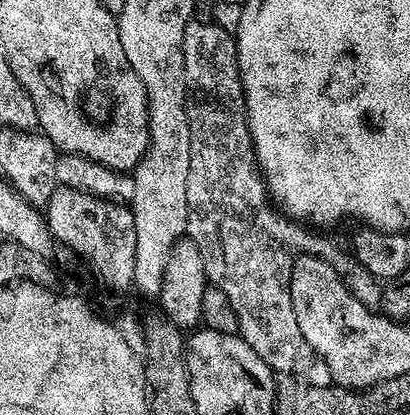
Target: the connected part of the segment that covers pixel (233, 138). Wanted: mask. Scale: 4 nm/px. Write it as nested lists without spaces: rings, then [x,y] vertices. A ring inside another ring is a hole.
[[[193,18],[182,34],[182,50],[190,122],[190,174],[186,174],[187,239],[198,246],[209,281],[230,298],[230,306],[234,306],[234,314],[238,314],[238,335],[248,343],[250,350],[271,366],[273,373],[288,373],[314,386],[331,385],[333,379],[326,362],[308,345],[306,338],[302,338],[302,330],[298,330],[298,318],[294,318],[294,306],[290,302],[290,278],[297,256],[315,254],[328,258],[332,248],[322,237],[311,236],[307,227],[289,222],[274,211],[260,174],[260,163],[256,160],[256,147],[252,144],[244,84],[240,81],[240,63],[236,60],[235,35],[218,23]]]

